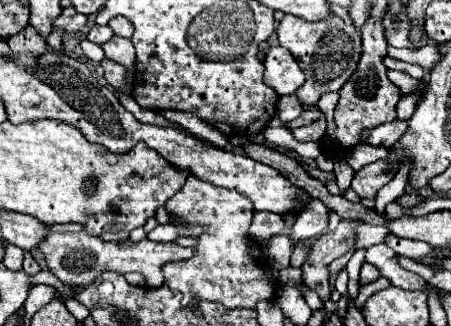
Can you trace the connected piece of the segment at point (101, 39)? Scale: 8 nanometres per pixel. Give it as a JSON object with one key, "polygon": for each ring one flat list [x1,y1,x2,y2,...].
{"polygon":[[93,25,91,31,87,33,87,39,93,41,93,43,97,43,97,45,103,45,103,43,107,43,113,35,115,35,115,33,113,33,107,25]]}

